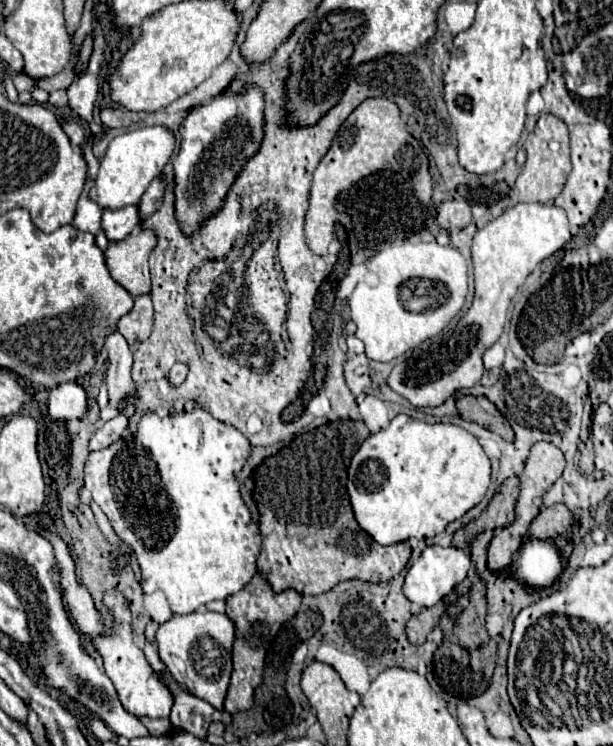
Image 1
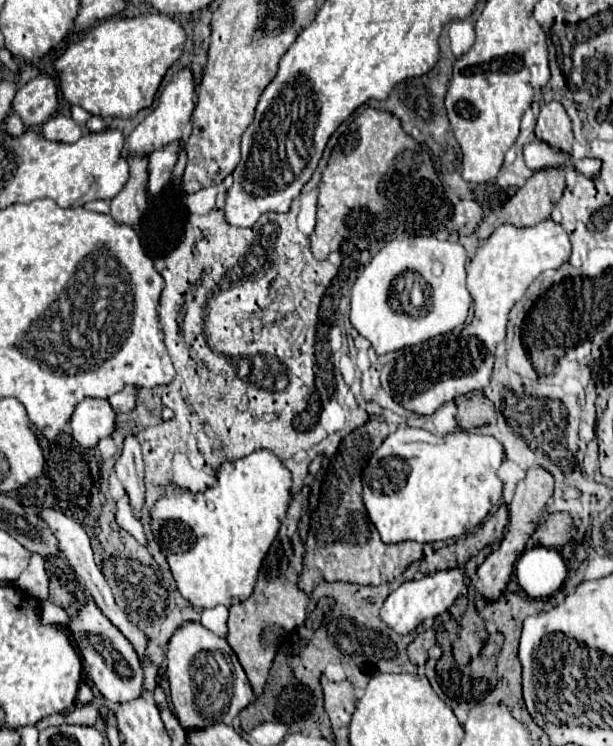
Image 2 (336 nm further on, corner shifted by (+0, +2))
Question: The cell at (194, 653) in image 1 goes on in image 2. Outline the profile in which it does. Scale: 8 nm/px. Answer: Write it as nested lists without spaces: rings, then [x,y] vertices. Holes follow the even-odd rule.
[[[186,622],[172,634],[166,662],[170,700],[184,730],[200,730],[218,722],[230,724],[252,700],[252,688],[248,686],[246,672],[242,670],[234,650],[224,638],[216,636],[200,622]]]

